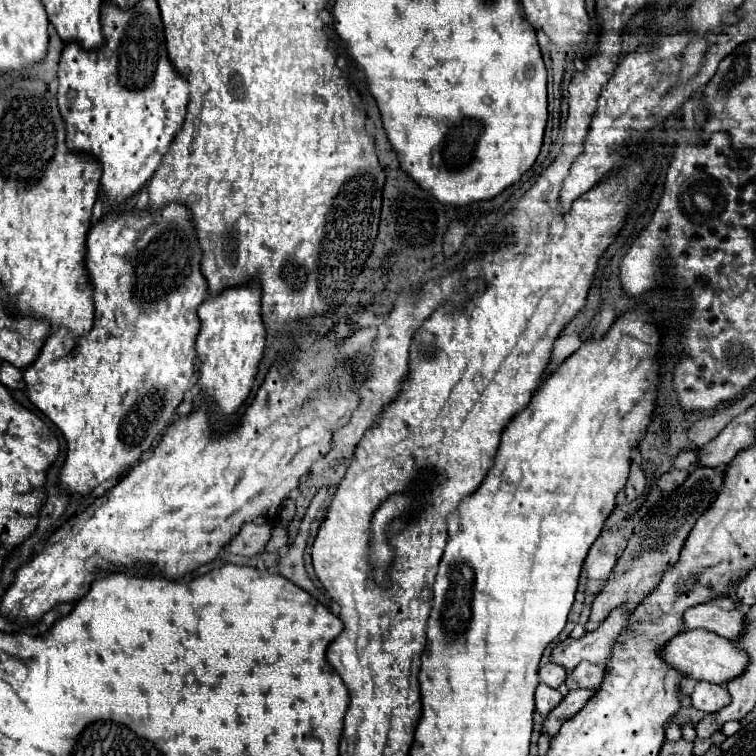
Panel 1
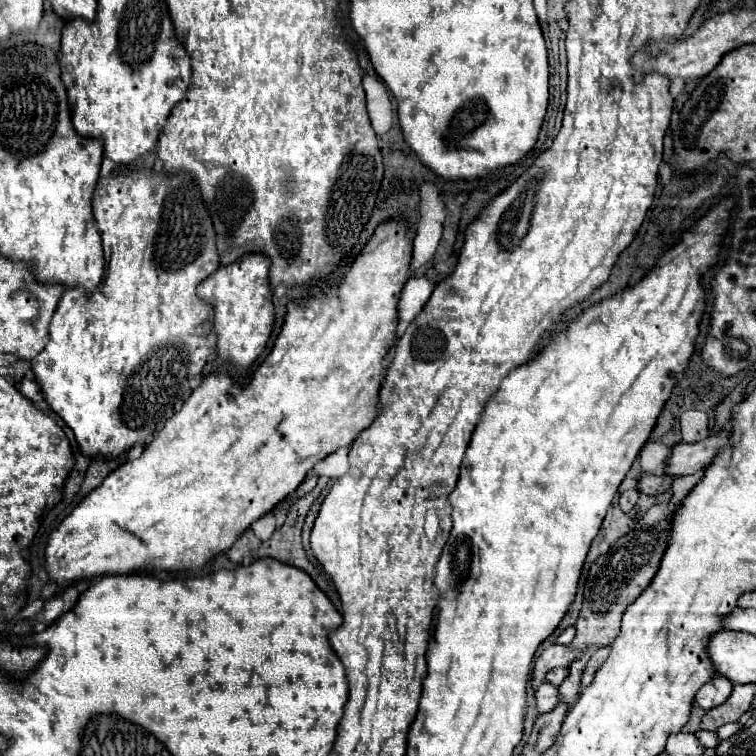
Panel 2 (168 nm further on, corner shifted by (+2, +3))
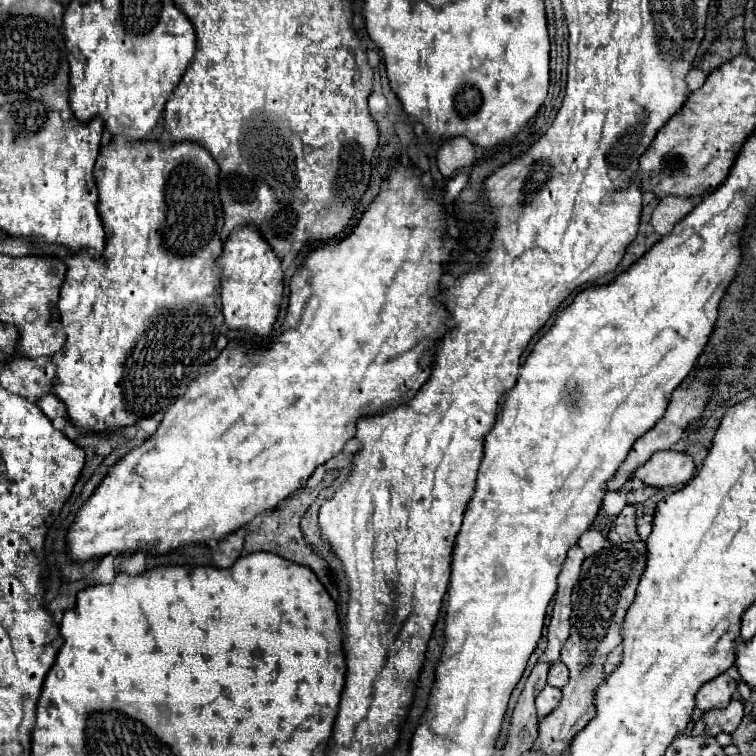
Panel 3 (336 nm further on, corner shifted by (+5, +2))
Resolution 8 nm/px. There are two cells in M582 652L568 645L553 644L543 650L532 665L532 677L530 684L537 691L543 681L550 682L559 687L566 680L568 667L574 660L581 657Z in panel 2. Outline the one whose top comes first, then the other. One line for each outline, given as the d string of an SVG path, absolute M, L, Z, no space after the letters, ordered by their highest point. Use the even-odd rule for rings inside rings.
M553 644L543 650L532 665L532 677L530 684L534 691L537 691L543 681L546 681L546 674L556 667L569 667L574 660L581 657L582 652L569 647L568 645Z
M556 667L546 674L546 681L553 684L553 686L559 687L566 680L568 674L568 667Z

